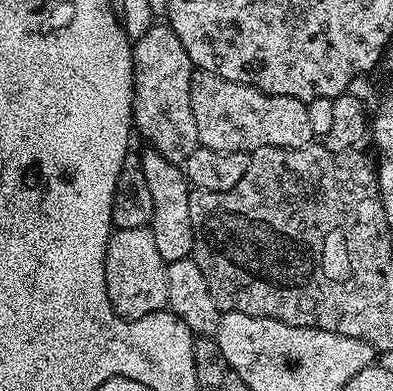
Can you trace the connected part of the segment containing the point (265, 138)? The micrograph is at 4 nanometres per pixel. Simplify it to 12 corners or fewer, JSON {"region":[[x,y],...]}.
{"region":[[196,70],[200,144],[306,147],[308,104]]}

